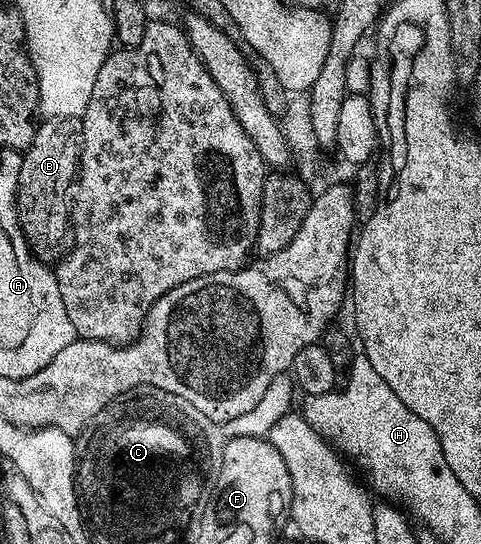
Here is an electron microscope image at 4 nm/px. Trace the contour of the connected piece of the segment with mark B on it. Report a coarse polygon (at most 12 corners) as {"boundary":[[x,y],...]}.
{"boundary":[[77,116],[43,119],[21,153],[18,225],[47,266],[72,232]]}

